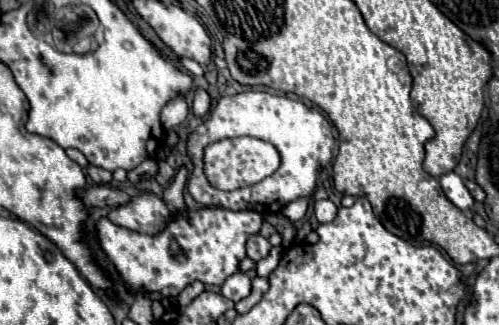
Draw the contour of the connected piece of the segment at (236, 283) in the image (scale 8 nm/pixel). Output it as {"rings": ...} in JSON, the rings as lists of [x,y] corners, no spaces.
{"rings":[[[236,272],[222,284],[220,292],[222,292],[224,298],[228,298],[232,302],[238,302],[238,300],[242,300],[250,294],[250,278],[242,272]]]}

